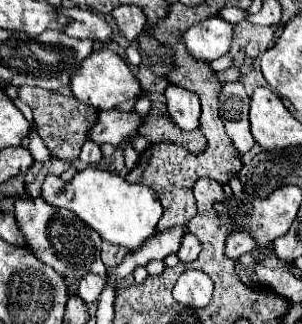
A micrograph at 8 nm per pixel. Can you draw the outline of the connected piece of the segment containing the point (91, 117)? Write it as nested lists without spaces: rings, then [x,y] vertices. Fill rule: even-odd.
[[[20,87],[18,97],[32,109],[38,135],[44,139],[44,145],[50,149],[50,153],[54,157],[68,159],[68,161],[76,159],[82,143],[86,141],[86,133],[92,127],[92,121],[96,121],[98,111],[80,103],[72,95],[52,93],[52,91],[46,91],[42,87]]]

